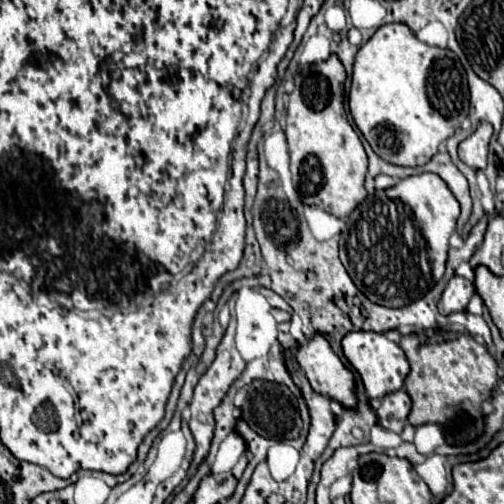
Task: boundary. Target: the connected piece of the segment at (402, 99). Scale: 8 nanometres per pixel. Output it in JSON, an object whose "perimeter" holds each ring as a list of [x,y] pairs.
{"perimeter":[[[389,23],[379,27],[355,55],[349,109],[359,131],[383,161],[407,167],[425,165],[425,161],[437,153],[439,143],[451,137],[469,113],[467,75],[459,57],[451,49],[426,45],[405,23]]]}

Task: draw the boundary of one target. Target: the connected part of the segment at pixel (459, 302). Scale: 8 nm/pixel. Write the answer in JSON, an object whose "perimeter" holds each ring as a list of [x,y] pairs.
{"perimeter":[[[451,277],[447,283],[441,299],[439,299],[439,311],[441,313],[455,313],[455,311],[465,311],[469,301],[475,295],[475,285],[469,279],[463,277]]]}

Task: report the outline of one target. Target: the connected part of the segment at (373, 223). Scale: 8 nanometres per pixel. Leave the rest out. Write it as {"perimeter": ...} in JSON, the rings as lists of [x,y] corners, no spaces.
{"perimeter":[[[421,173],[421,175],[405,177],[405,179],[401,179],[397,185],[385,189],[383,193],[381,193],[381,191],[375,191],[375,193],[367,195],[365,201],[355,207],[355,211],[347,217],[345,229],[341,231],[341,239],[339,239],[339,259],[341,259],[341,263],[345,265],[347,273],[351,275],[353,283],[359,287],[359,291],[361,291],[367,299],[371,299],[371,301],[377,303],[377,305],[385,305],[385,307],[405,307],[405,305],[409,305],[409,303],[421,299],[421,297],[443,277],[443,273],[445,273],[445,263],[447,263],[447,251],[449,251],[449,237],[451,237],[453,229],[455,229],[457,217],[459,217],[459,201],[455,199],[453,191],[447,187],[447,183],[445,183],[439,175],[435,175],[435,173]]]}

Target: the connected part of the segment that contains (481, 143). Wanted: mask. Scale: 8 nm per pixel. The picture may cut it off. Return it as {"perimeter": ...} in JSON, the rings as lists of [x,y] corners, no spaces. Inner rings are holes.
{"perimeter":[[[481,123],[475,133],[459,143],[459,159],[473,169],[487,167],[487,145],[493,135],[493,127],[489,123]]]}

